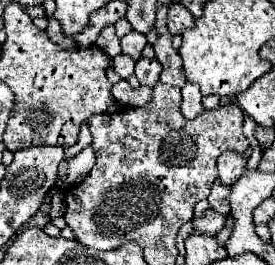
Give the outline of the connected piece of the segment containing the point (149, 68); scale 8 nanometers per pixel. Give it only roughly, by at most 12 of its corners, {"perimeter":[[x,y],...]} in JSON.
{"perimeter":[[141,58],[135,76],[143,86],[159,82],[161,64]]}

